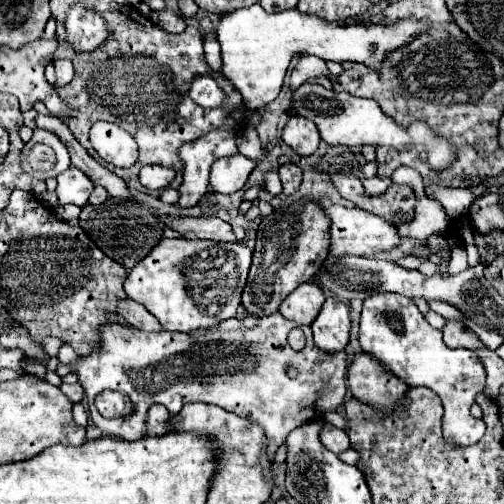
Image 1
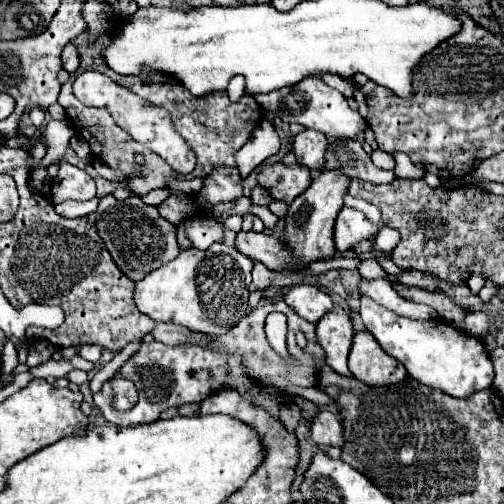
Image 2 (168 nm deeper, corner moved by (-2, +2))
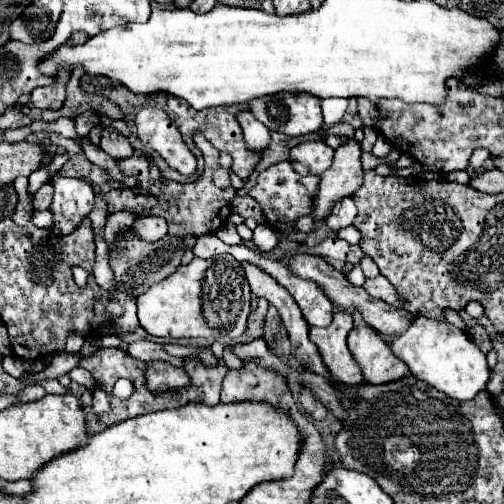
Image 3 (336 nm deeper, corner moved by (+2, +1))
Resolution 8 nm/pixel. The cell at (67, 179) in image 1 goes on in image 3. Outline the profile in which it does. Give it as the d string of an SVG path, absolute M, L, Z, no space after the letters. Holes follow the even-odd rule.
M54 176L52 184L54 200L50 210L54 214L54 232L66 236L72 234L94 208L94 192L92 186L80 178Z

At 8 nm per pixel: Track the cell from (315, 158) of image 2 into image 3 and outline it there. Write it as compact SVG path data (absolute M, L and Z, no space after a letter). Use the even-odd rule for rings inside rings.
M302 142L294 146L290 152L290 164L302 176L306 174L320 176L324 170L332 166L332 158L334 150L324 142Z

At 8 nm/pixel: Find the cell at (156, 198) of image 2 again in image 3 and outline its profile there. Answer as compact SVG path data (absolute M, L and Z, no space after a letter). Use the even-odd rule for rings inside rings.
M116 212L116 214L110 214L108 216L108 222L106 222L106 234L104 234L104 240L106 244L114 244L116 240L116 228L118 230L126 230L132 226L132 222L136 220L136 216L132 216L132 212Z

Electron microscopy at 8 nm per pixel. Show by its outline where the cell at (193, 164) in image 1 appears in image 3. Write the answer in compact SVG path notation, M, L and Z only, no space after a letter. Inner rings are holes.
M142 216L142 218L136 218L132 228L130 228L140 240L144 242L154 242L154 240L160 240L162 236L166 236L166 220L164 218L158 218L158 216Z

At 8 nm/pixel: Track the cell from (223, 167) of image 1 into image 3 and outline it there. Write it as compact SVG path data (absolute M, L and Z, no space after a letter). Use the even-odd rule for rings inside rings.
M248 110L240 112L236 118L238 118L238 122L244 130L244 140L246 140L248 148L254 150L254 152L266 150L268 144L270 144L270 130L262 122L258 122L254 118L254 114L248 112Z

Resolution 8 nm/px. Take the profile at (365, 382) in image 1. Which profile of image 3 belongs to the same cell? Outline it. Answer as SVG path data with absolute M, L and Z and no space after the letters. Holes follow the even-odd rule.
M368 324L354 326L348 334L348 348L362 368L368 384L386 384L404 378L410 370L394 356L388 342Z

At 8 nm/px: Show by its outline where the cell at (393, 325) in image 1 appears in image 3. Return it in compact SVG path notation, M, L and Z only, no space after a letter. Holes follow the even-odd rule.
M416 318L402 336L392 340L390 346L394 354L408 364L410 372L416 378L428 382L430 386L438 388L454 400L474 398L480 390L486 388L486 382L490 378L490 368L480 348L462 330L444 320Z

